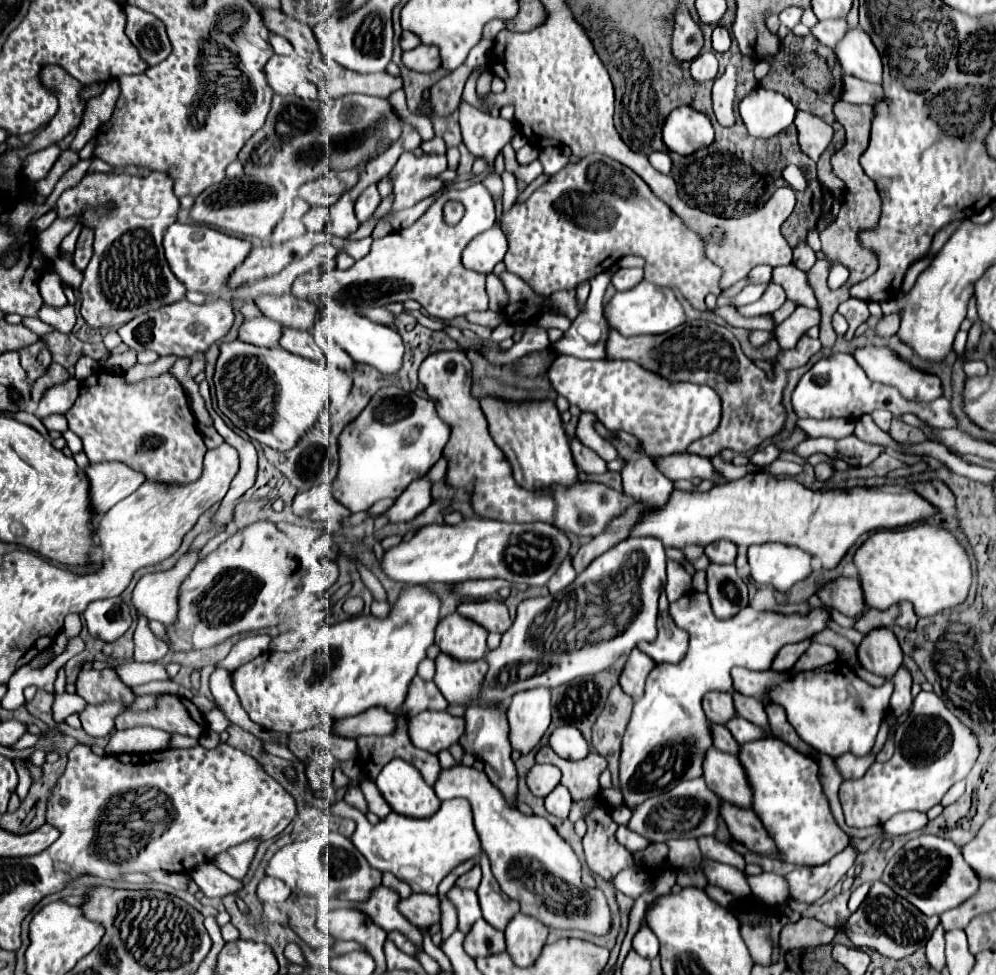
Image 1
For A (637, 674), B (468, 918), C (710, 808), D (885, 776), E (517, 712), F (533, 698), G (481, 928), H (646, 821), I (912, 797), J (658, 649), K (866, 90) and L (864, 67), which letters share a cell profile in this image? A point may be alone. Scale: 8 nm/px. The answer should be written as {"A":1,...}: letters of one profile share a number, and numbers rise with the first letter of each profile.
{"A":1,"B":2,"C":3,"D":4,"E":5,"F":5,"G":6,"H":3,"I":4,"J":7,"K":8,"L":9}

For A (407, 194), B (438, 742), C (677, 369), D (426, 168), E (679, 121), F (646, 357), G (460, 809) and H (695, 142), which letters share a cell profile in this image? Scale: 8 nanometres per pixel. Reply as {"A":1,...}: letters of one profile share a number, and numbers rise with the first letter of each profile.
{"A":1,"B":2,"C":3,"D":1,"E":4,"F":3,"G":5,"H":4}

